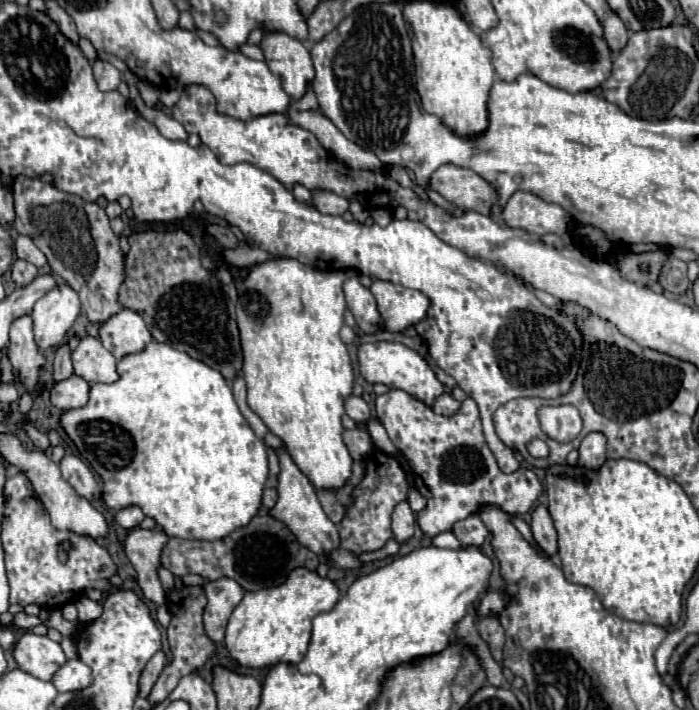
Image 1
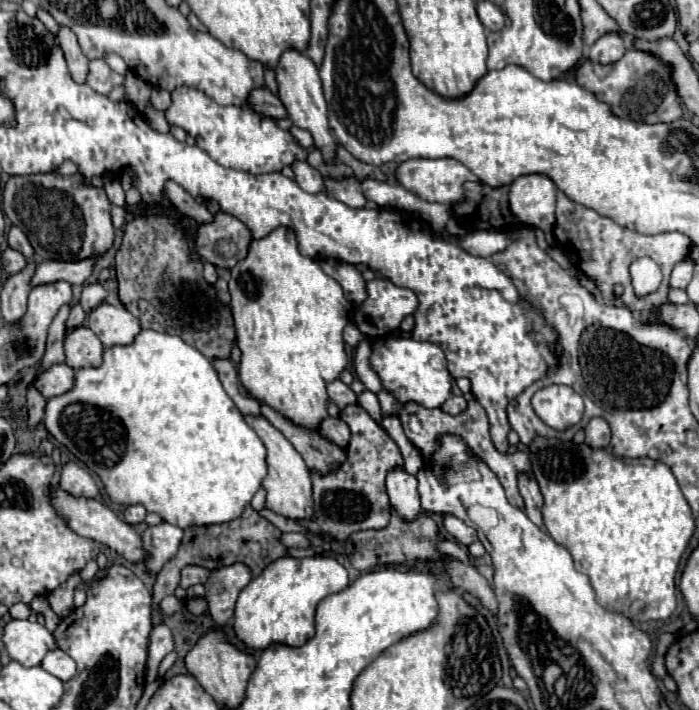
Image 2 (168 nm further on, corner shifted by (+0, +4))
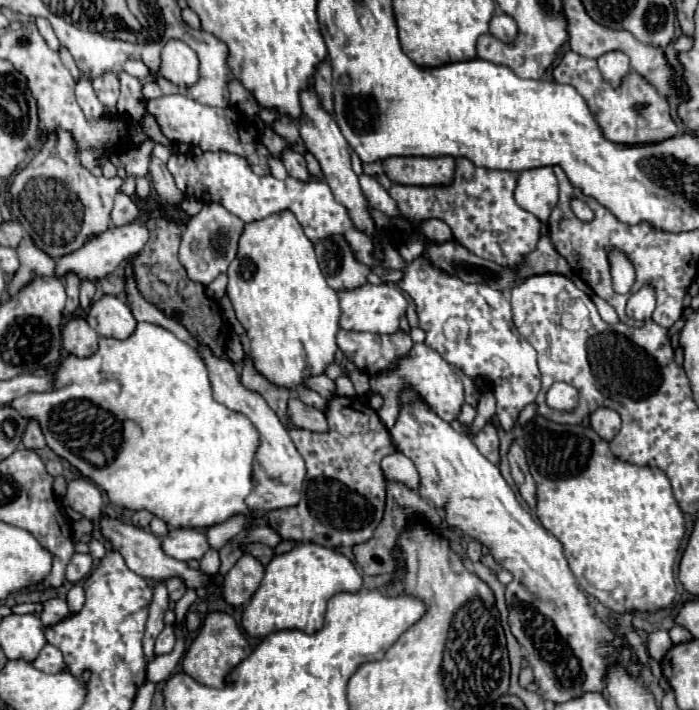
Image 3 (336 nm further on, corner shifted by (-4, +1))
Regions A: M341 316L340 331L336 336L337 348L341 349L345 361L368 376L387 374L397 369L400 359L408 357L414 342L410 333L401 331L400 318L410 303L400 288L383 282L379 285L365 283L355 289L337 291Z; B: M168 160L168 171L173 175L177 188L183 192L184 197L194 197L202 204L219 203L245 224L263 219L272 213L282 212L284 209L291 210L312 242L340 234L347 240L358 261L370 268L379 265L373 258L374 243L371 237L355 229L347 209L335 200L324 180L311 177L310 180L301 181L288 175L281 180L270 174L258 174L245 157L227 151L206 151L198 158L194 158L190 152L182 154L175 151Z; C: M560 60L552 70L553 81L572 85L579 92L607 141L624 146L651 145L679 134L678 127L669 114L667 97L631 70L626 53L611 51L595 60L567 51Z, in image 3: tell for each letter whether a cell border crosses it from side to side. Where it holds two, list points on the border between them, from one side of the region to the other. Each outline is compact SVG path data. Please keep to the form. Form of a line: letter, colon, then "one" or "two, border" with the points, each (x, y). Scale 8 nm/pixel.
A: two, border (340, 329), (381, 333), (395, 332), (399, 329)
B: one
C: two, border (596, 60), (600, 74), (612, 85), (619, 85), (630, 69)

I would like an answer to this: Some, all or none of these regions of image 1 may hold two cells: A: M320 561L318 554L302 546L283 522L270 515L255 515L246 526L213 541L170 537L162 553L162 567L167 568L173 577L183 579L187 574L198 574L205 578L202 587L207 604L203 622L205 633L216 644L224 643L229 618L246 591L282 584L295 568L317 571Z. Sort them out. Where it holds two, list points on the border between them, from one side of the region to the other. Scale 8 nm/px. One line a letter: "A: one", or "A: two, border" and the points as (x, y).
A: two, border (206, 581), (223, 576), (230, 577), (245, 591)

